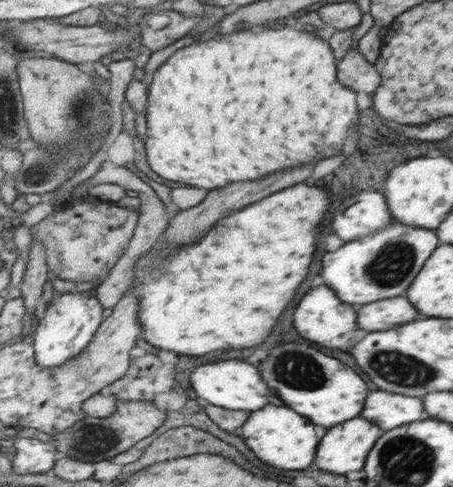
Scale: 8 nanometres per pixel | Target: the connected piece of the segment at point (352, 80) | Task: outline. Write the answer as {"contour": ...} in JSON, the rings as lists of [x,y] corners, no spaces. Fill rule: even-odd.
{"contour":[[[357,48],[340,60],[337,67],[338,80],[356,93],[364,92],[370,96],[382,84],[382,76],[376,65],[368,62]]]}

